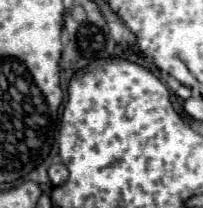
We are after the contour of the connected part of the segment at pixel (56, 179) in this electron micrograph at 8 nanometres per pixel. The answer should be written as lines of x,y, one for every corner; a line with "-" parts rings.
54,163
50,169
48,169
48,175
50,175
50,181
54,187
62,185
66,179
68,179
68,169
64,167
64,163

